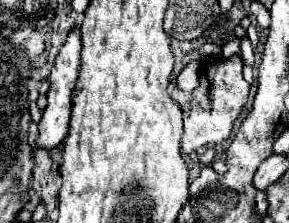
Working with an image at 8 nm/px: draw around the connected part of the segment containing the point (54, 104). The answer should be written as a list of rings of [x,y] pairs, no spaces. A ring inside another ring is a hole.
[[[73,28],[61,48],[61,52],[57,54],[55,66],[49,74],[49,92],[47,92],[47,108],[43,110],[43,116],[39,120],[39,134],[37,134],[37,146],[43,150],[53,150],[55,146],[59,146],[69,130],[69,114],[71,114],[71,96],[75,90],[75,82],[79,76],[79,52],[81,52],[81,34],[79,28]]]

